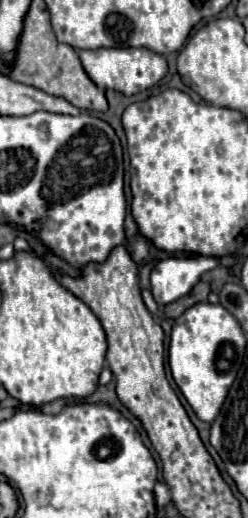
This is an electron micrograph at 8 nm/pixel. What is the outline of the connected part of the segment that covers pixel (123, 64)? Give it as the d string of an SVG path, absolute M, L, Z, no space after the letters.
M99 48L99 50L79 50L81 64L91 80L99 88L113 88L125 96L133 96L155 86L167 74L165 56L151 52L147 48Z

